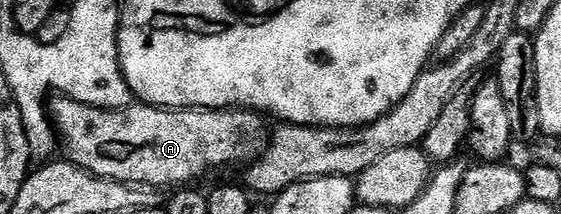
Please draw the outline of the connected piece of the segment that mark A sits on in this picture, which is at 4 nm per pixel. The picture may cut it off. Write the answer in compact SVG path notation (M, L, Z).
M56 96L53 99L53 102L52 99L50 102L50 122L62 147L62 154L64 150L63 157L99 178L127 182L134 186L176 188L181 184L195 183L192 181L202 177L207 170L220 170L223 166L244 168L267 150L270 141L270 126L263 122L265 119L257 111L247 108L174 110L133 104L125 106L122 110L100 110L73 98Z

